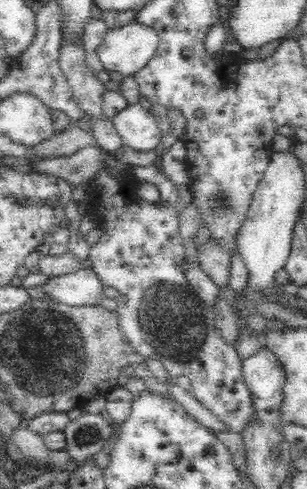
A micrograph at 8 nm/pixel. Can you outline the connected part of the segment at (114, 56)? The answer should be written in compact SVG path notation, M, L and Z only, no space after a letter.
M133 20L109 29L96 54L106 70L129 76L141 70L157 54L157 48L159 31Z

